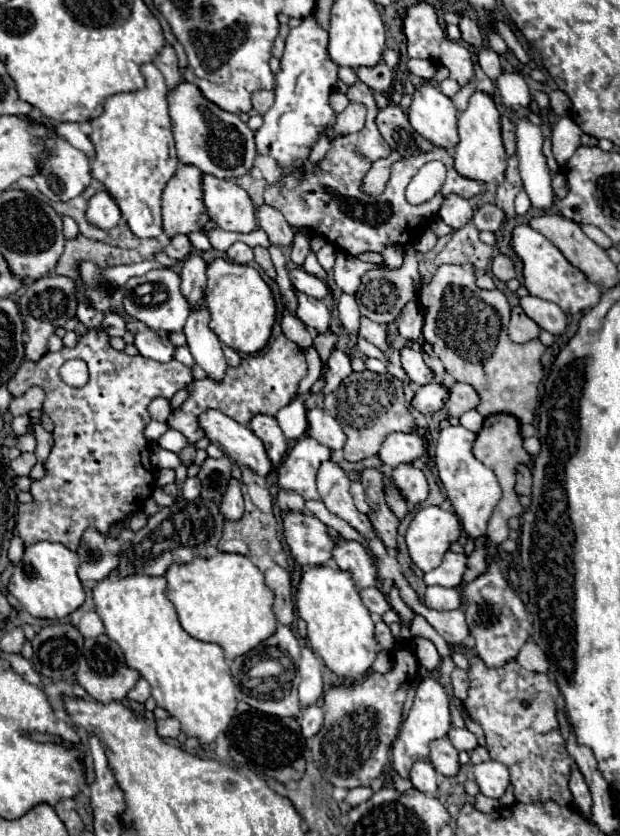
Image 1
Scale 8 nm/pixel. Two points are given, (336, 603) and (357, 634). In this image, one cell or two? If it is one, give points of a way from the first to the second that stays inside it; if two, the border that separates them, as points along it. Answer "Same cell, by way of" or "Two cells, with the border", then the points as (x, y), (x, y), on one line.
Same cell, by way of (346, 619)

